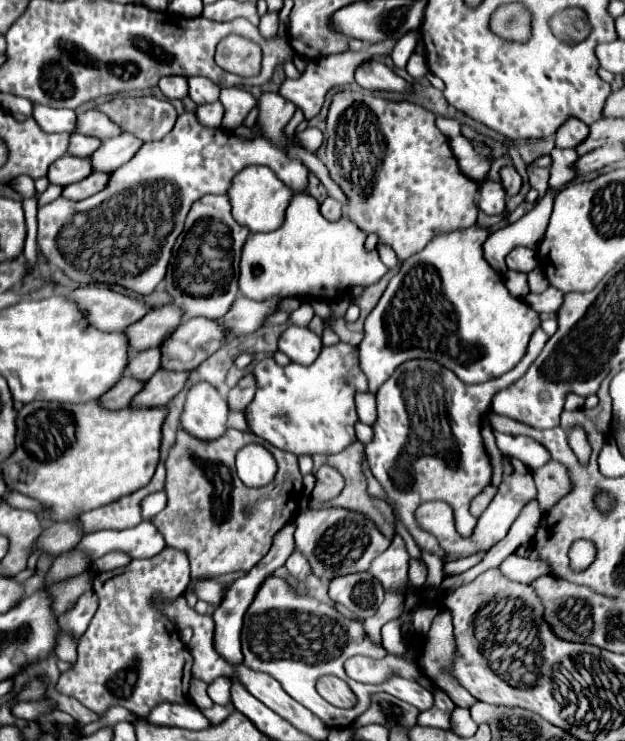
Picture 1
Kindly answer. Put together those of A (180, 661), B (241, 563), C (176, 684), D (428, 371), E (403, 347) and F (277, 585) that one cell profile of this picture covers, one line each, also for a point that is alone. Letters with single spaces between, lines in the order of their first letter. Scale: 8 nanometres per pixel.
A C
B
D
E
F

